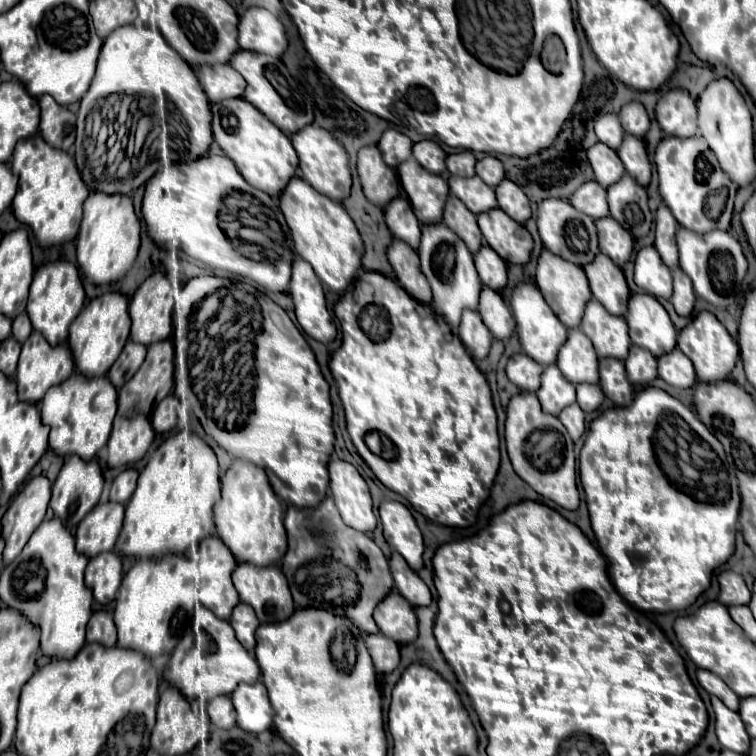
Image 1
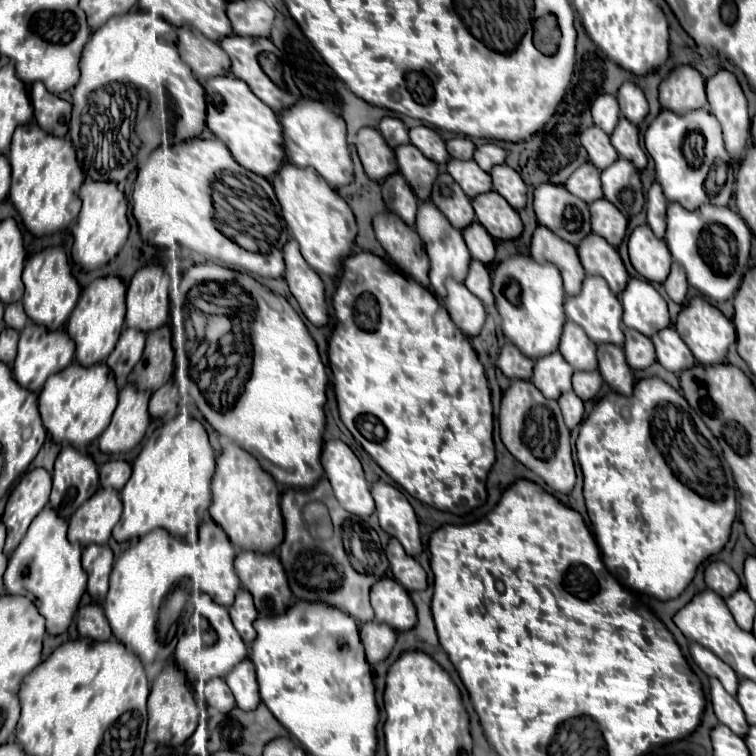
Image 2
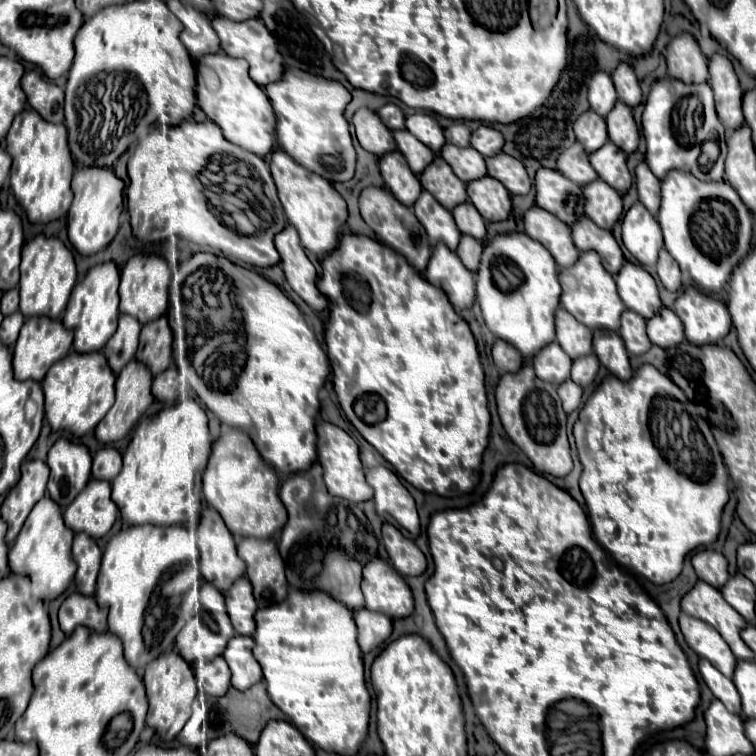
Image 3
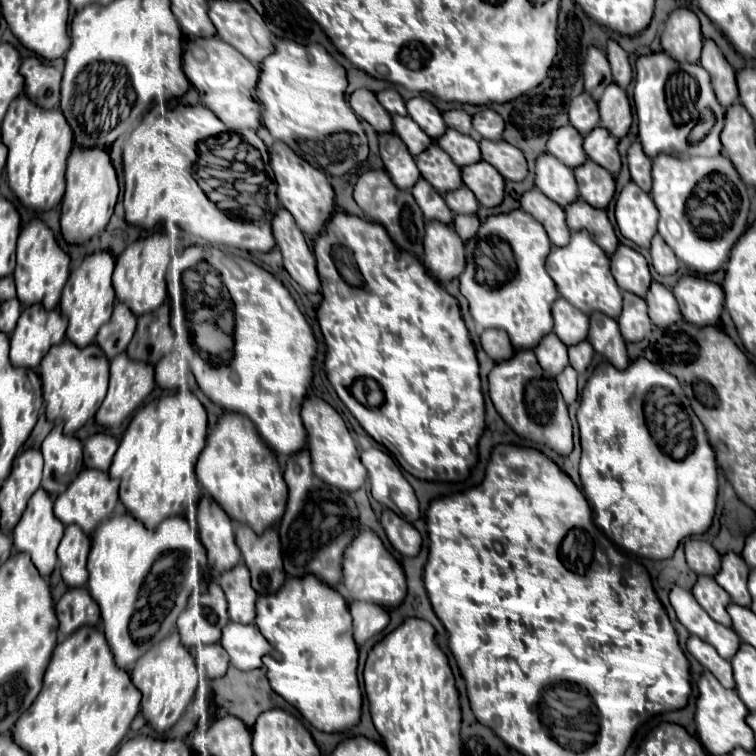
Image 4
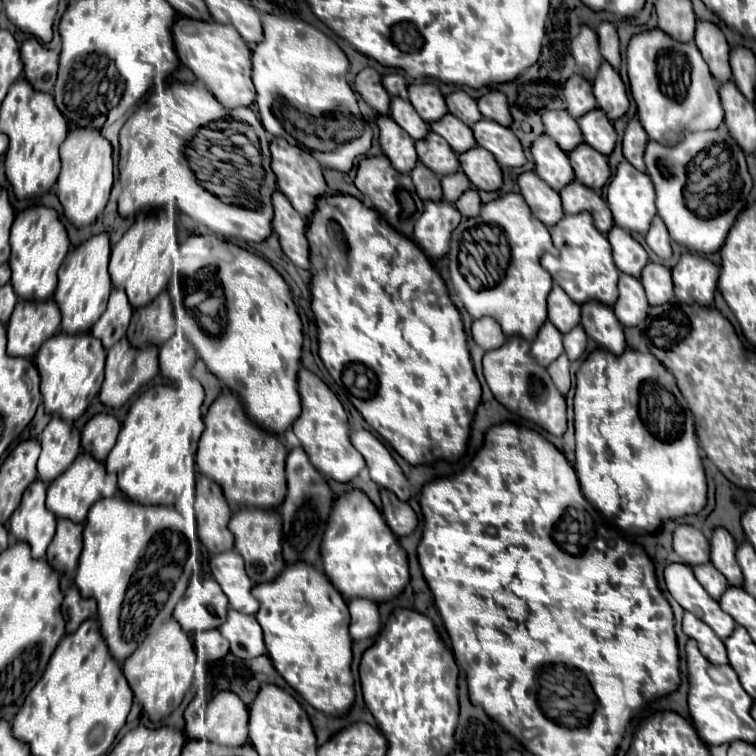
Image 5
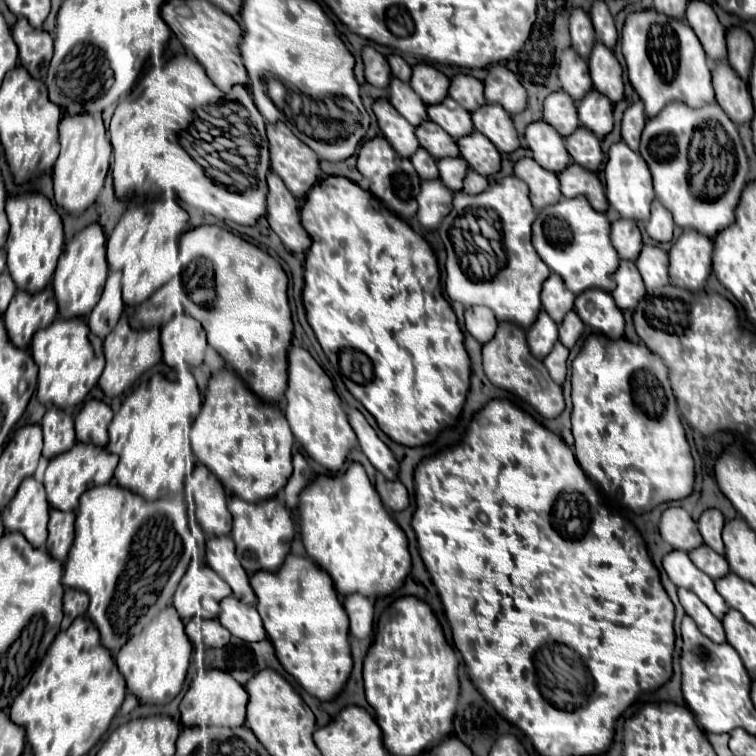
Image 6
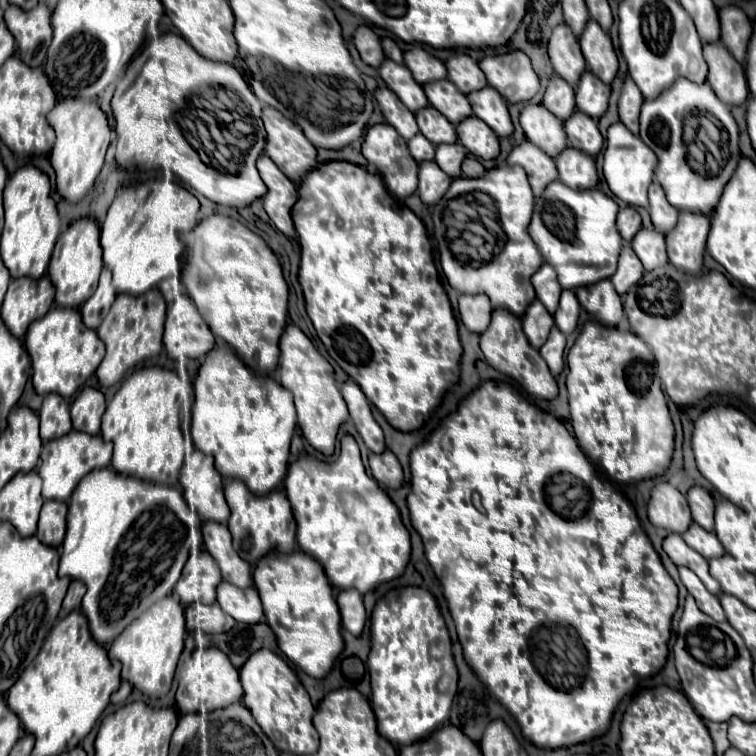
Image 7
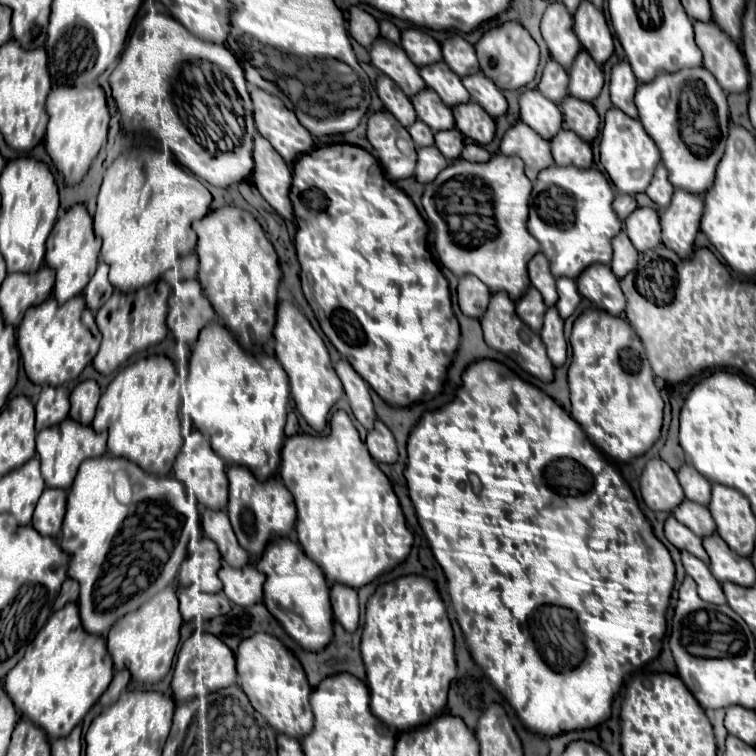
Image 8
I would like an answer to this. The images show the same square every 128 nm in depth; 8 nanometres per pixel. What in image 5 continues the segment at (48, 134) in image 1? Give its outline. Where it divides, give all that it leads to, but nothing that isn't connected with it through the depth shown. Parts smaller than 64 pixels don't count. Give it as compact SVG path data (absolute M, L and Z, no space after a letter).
M28 38L20 46L26 80L40 92L52 92L58 72L58 52L48 50L40 40Z

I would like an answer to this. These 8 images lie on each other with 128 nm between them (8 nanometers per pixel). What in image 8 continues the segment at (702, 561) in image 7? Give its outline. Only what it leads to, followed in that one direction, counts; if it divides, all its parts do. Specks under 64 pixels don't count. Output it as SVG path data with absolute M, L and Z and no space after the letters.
M668 516L664 522L664 534L666 538L678 548L678 550L688 550L694 556L700 556L708 564L708 554L702 546L702 538L696 536L688 526L678 522L674 516Z

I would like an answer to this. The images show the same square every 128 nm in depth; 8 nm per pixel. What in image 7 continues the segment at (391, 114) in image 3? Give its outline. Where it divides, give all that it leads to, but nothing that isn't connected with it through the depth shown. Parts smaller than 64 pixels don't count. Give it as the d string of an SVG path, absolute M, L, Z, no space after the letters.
M390 36L382 38L382 48L384 48L384 54L386 54L388 58L392 58L394 62L398 62L398 64L404 62L404 60L402 60L402 50L398 48L398 44L396 44Z

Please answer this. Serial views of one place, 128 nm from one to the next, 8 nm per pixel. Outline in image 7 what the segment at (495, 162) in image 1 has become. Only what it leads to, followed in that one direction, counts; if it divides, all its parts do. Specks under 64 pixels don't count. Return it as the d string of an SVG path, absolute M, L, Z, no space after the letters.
M522 50L488 54L480 62L480 70L506 102L526 102L540 88L532 62Z

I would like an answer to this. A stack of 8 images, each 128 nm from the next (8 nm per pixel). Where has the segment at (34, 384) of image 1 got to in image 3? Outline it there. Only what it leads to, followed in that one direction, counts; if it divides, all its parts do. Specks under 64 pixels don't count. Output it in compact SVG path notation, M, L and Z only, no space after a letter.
M30 316L26 318L20 336L14 344L14 376L16 380L36 380L40 382L48 368L64 358L72 346L72 330L64 328L62 320L52 320L48 316Z

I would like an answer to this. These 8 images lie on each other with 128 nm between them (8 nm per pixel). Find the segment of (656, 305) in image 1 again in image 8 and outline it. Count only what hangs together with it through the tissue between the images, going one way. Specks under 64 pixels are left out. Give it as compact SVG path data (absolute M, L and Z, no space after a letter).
M618 192L616 196L614 196L614 210L616 210L616 214L622 218L622 220L626 220L626 216L636 208L636 200L634 200L634 196L632 194L622 194L622 192Z

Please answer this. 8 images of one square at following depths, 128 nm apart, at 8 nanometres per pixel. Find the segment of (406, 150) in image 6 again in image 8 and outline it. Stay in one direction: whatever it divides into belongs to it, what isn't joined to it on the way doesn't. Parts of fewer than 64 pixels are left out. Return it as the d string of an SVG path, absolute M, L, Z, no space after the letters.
M380 74L376 80L376 90L378 90L380 100L384 102L384 108L388 112L392 112L402 126L408 128L408 124L412 124L416 120L416 110L414 110L410 98L396 86L396 82L392 78L388 78L386 74Z

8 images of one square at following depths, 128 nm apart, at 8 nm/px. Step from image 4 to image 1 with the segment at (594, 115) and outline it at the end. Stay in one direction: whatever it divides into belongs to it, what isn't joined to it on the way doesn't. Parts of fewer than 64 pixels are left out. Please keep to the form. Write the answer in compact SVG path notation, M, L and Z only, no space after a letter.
M596 142L586 150L586 154L592 164L596 182L604 184L604 188L608 188L608 184L614 184L624 174L624 164L620 162L616 150L612 150L610 146Z

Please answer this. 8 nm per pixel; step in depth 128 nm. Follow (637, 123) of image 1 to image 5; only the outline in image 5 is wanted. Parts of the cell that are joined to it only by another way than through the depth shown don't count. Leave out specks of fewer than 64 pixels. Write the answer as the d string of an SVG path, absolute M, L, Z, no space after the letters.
M604 20L598 30L598 40L600 40L600 52L604 56L604 60L608 60L616 70L620 68L620 46L618 46L618 34L612 22Z

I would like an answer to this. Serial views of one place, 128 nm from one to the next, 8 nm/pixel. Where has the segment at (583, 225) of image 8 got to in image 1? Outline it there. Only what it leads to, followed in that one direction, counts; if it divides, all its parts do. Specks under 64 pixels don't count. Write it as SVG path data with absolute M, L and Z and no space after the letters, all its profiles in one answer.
M590 298L580 322L580 330L592 340L598 356L624 360L630 348L628 324L622 316L610 314L596 298Z

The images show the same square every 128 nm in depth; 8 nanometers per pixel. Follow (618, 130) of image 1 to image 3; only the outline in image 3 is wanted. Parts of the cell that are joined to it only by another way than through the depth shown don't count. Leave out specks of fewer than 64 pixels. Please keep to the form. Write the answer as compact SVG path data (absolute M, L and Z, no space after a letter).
M596 68L592 72L590 84L588 84L588 100L590 100L590 108L594 112L598 112L600 116L606 116L612 110L612 104L616 102L616 88L614 82L610 78L608 72L604 72L602 68Z

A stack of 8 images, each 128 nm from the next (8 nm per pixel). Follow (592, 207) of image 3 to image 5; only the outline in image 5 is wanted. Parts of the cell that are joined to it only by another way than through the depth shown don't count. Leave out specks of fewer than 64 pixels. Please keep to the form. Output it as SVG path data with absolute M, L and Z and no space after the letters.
M586 142L578 144L568 156L572 162L574 174L582 184L588 184L590 188L598 190L608 182L608 178L610 178L608 160L604 154L594 150L590 144L586 144Z

